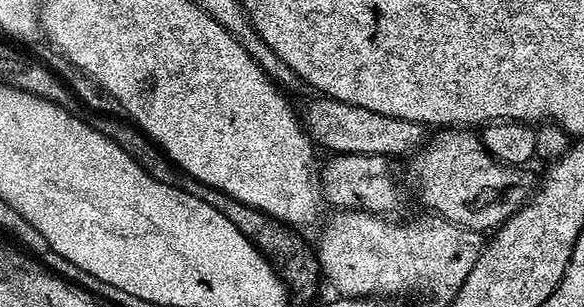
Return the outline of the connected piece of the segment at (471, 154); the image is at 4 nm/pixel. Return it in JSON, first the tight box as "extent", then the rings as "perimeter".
{"extent":[408,128,534,232],"perimeter":[[[440,128],[435,131],[436,139],[429,141],[411,159],[408,166],[408,182],[416,189],[416,194],[434,210],[440,218],[481,232],[492,232],[504,225],[513,214],[523,208],[533,193],[534,186],[515,165],[500,162],[481,142],[481,135],[468,128]]]}

